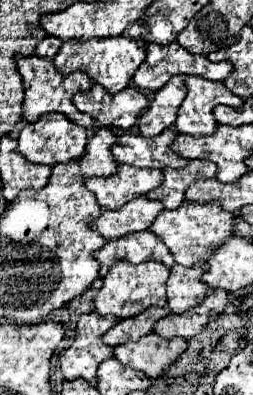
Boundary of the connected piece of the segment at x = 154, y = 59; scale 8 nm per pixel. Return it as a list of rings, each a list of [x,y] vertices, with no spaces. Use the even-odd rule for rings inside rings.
[[[149,43],[147,45],[147,57],[145,61],[139,65],[139,69],[133,75],[133,83],[139,89],[149,89],[149,91],[159,91],[169,79],[171,75],[199,75],[203,79],[213,79],[213,81],[225,81],[227,75],[231,75],[233,67],[227,61],[221,63],[211,63],[207,57],[203,55],[193,55],[187,53],[183,47],[179,47],[179,43],[171,43],[171,45],[157,45],[157,43]]]

